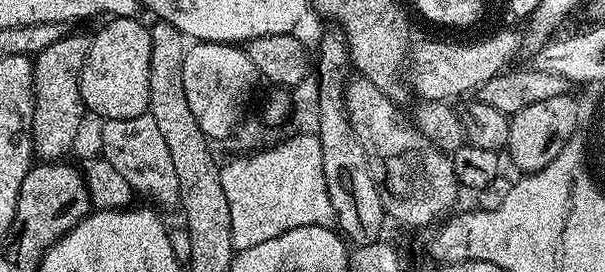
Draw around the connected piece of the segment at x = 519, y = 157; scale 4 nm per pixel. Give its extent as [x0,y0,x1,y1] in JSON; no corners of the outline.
[506,94,579,174]

